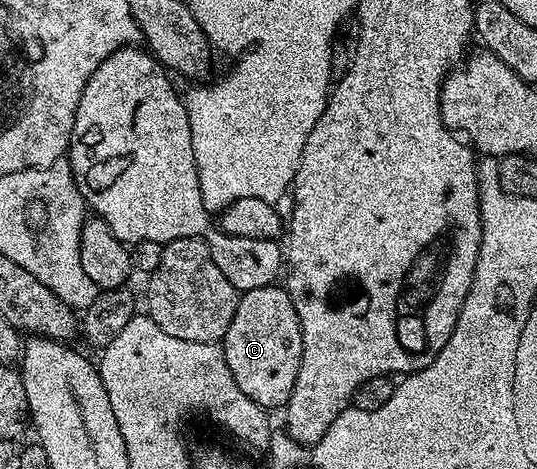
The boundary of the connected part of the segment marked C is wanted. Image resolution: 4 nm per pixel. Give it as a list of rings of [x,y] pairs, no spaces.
[[[280,284],[247,289],[240,294],[223,348],[227,367],[247,399],[259,403],[266,411],[280,410],[289,404],[303,359],[303,331],[295,303],[291,303],[291,295]]]

